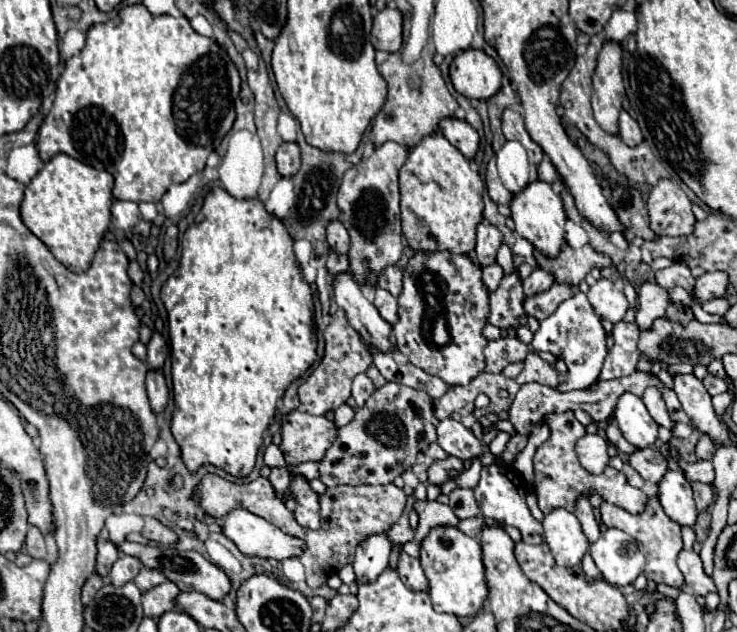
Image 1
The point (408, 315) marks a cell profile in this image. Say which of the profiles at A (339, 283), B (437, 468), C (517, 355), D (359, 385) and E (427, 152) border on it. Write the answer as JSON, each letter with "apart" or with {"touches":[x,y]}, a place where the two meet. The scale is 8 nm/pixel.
{"A":{"touches":[390,335]},"B":"apart","C":{"touches":[485,356]},"D":"apart","E":{"touches":[441,250]}}

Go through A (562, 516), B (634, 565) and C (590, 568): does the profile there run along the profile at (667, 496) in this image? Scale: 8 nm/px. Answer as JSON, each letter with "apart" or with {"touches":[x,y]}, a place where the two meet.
{"A":"apart","B":"apart","C":"apart"}

